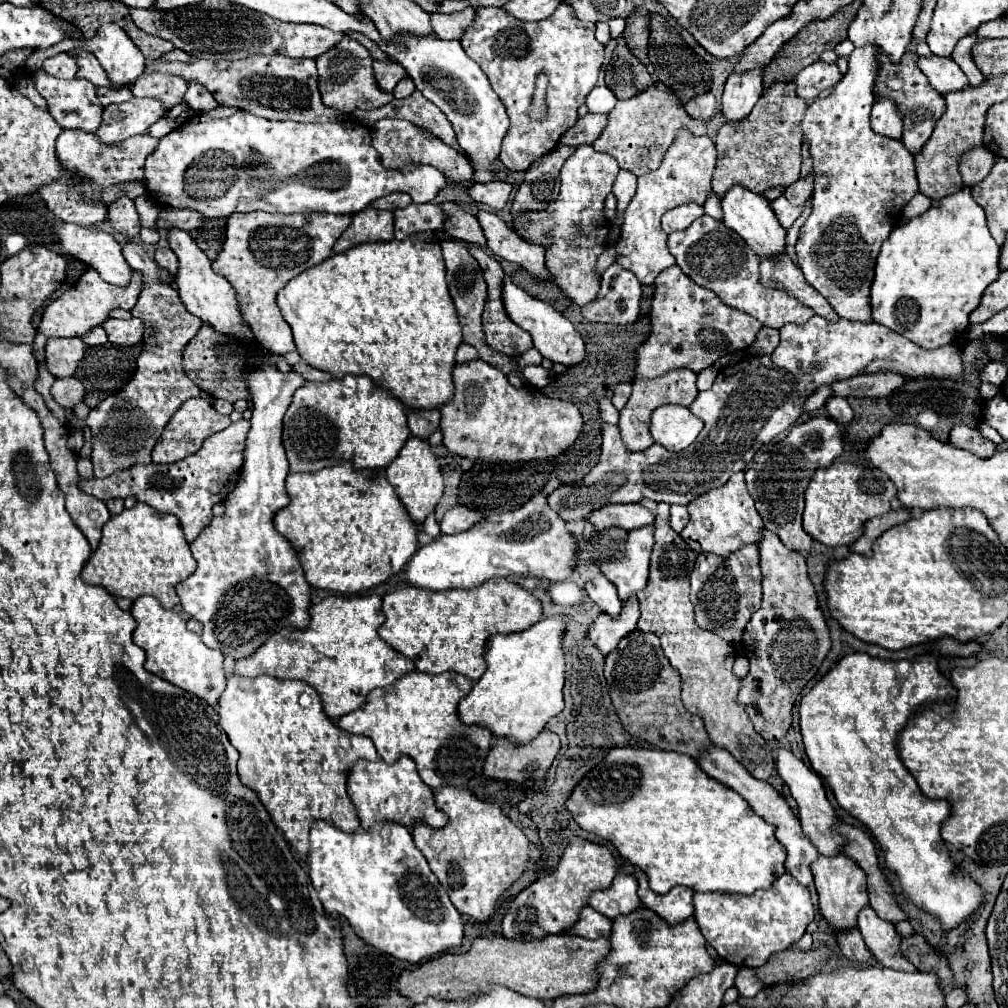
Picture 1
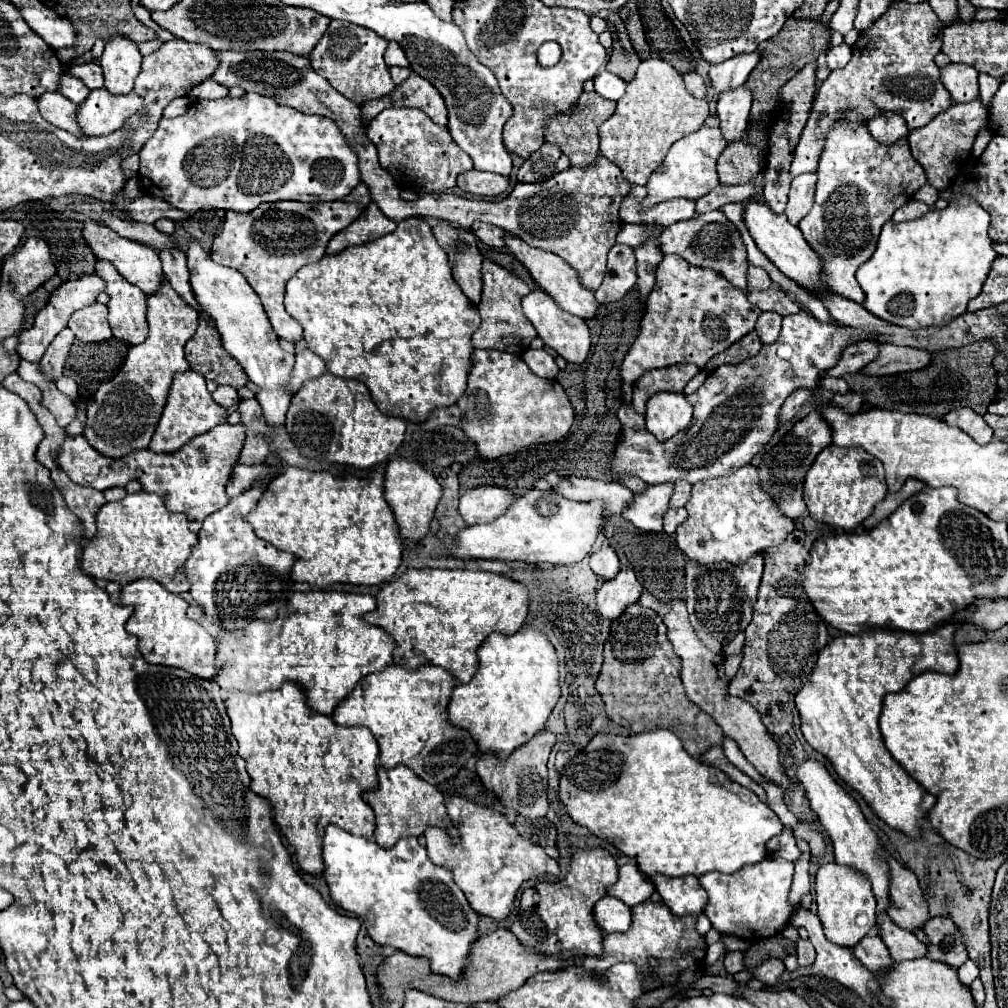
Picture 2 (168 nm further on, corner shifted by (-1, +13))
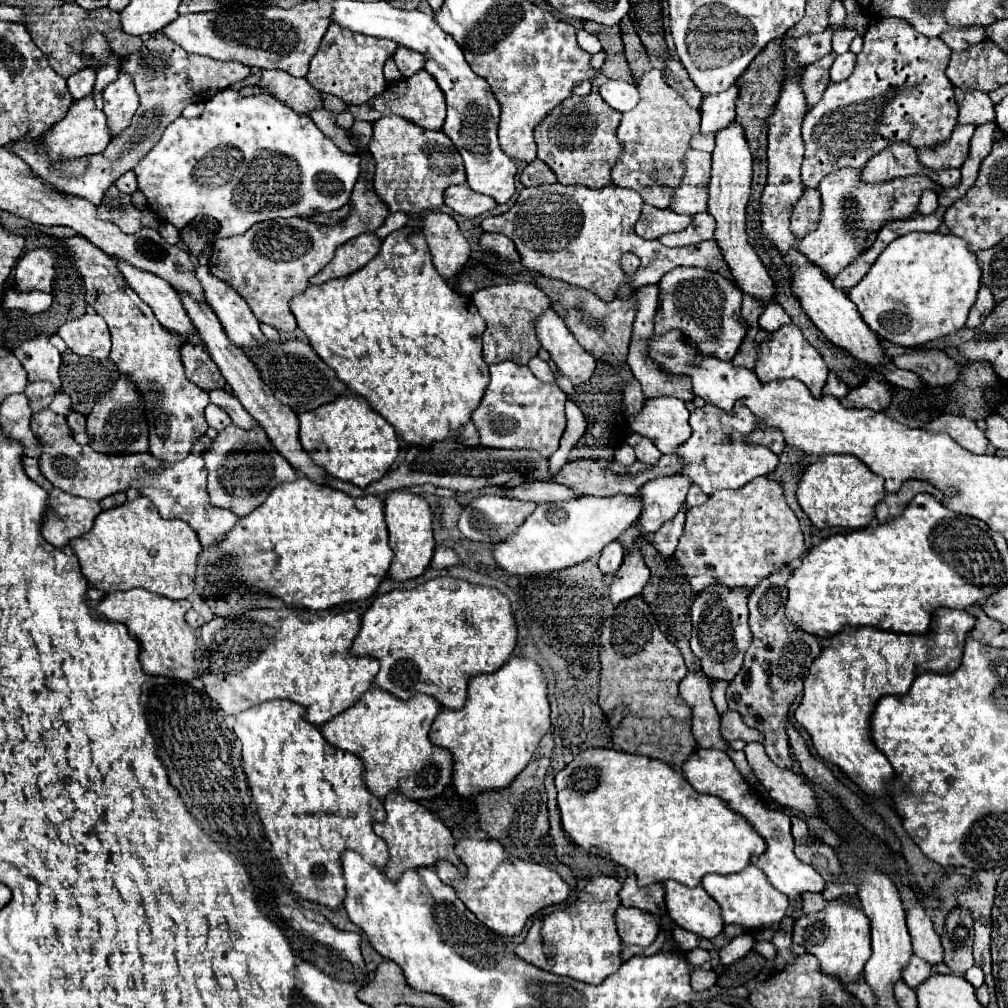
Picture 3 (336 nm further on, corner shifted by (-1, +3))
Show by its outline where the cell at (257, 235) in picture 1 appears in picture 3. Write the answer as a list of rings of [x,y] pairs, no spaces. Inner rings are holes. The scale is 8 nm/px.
[[[364,175],[356,181],[350,205],[350,215],[334,225],[320,225],[304,217],[268,219],[252,225],[242,235],[218,239],[214,243],[208,267],[218,279],[230,283],[250,303],[254,315],[262,323],[274,327],[280,333],[294,333],[296,319],[288,309],[288,299],[308,287],[308,279],[316,275],[326,263],[330,263],[336,247],[362,233],[376,231],[390,213],[386,203],[382,203]]]

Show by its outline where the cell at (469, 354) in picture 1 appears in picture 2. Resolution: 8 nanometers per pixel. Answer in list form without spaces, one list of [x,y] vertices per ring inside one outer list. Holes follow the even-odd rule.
[[[486,259],[482,265],[482,283],[484,283],[482,285],[482,299],[478,305],[478,311],[482,315],[482,325],[472,335],[474,347],[522,355],[530,347],[530,341],[536,337],[534,325],[528,321],[528,317],[522,311],[522,297],[526,293],[530,293],[532,289],[520,277],[502,269],[500,265],[492,263],[490,259]]]

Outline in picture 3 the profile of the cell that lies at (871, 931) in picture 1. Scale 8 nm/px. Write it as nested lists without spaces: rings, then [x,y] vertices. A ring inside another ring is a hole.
[[[912,955],[910,961],[908,961],[908,965],[902,969],[902,979],[904,979],[904,983],[906,983],[910,989],[918,987],[918,983],[920,983],[922,979],[930,977],[930,975],[932,975],[930,965],[928,965],[924,959],[916,957],[916,955]]]

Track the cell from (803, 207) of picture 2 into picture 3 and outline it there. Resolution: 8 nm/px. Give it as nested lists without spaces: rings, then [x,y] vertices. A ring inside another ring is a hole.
[[[806,189],[802,199],[796,203],[790,219],[790,231],[802,239],[806,233],[810,233],[818,225],[820,215],[820,195],[816,189]]]

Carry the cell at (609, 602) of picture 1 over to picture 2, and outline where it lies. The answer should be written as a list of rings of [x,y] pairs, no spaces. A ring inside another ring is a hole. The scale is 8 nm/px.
[[[604,545],[600,551],[590,555],[590,567],[602,579],[612,579],[620,571],[618,555],[610,545]]]

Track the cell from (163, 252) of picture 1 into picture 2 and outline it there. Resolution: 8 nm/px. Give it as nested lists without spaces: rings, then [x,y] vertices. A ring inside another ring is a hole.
[[[164,249],[164,251],[160,251],[160,261],[162,261],[162,267],[164,267],[164,277],[176,289],[176,293],[192,309],[196,309],[202,319],[212,321],[210,315],[202,313],[198,301],[194,301],[194,291],[190,289],[190,273],[188,273],[188,267],[186,267],[186,255],[180,249]]]

